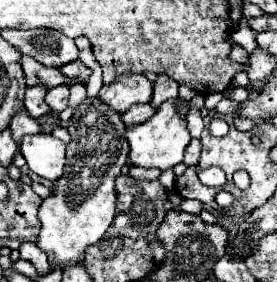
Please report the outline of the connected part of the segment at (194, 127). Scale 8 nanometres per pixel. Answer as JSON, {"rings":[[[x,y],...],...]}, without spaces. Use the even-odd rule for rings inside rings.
{"rings":[[[191,102],[191,112],[189,112],[189,116],[187,116],[187,128],[189,128],[189,134],[191,134],[191,138],[199,138],[201,136],[201,132],[203,132],[203,118],[201,118],[201,112],[193,106],[193,102]]]}

